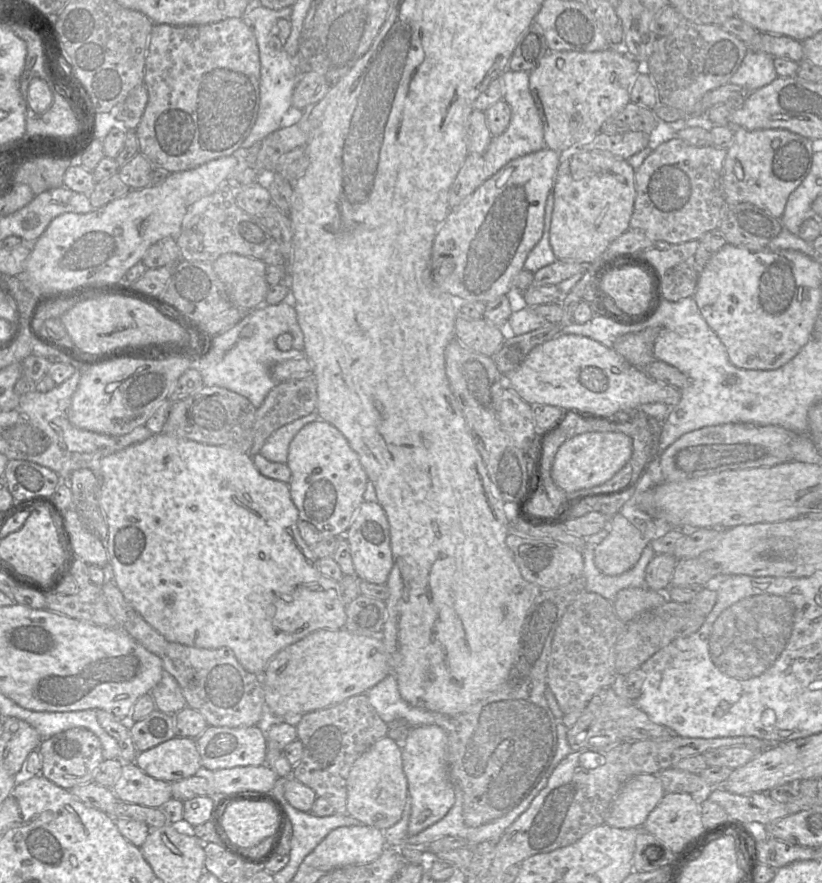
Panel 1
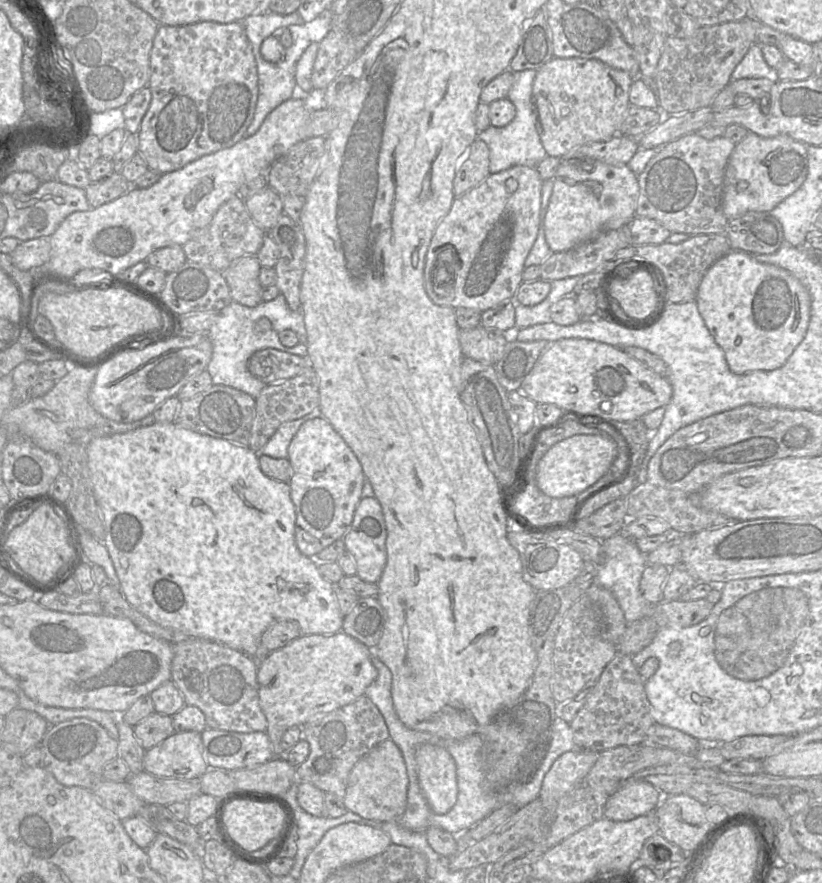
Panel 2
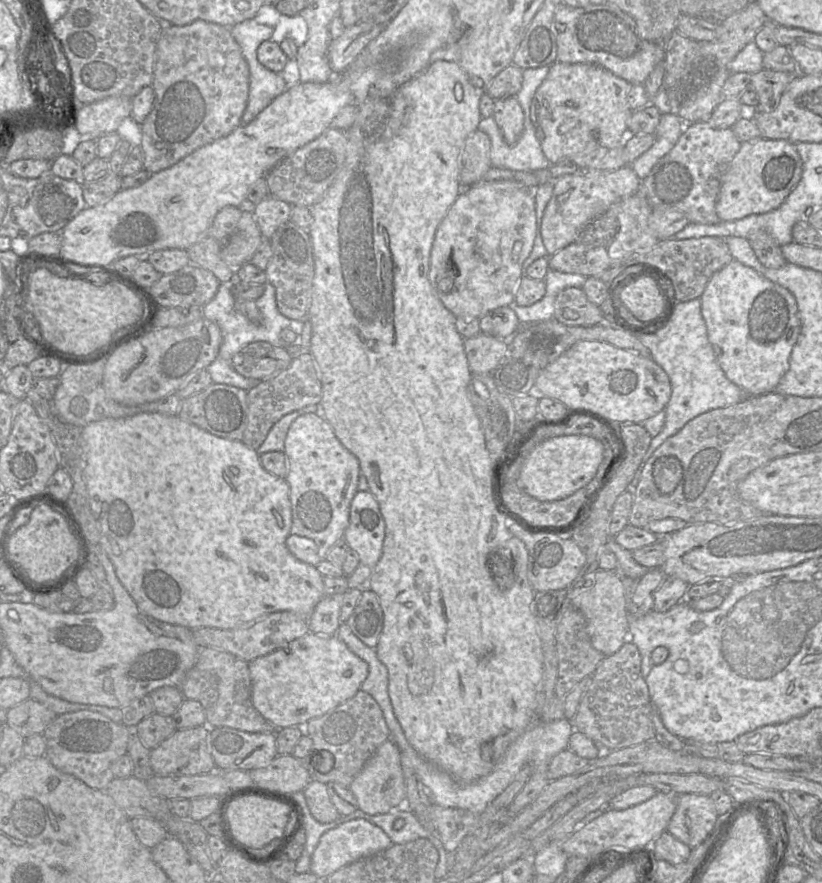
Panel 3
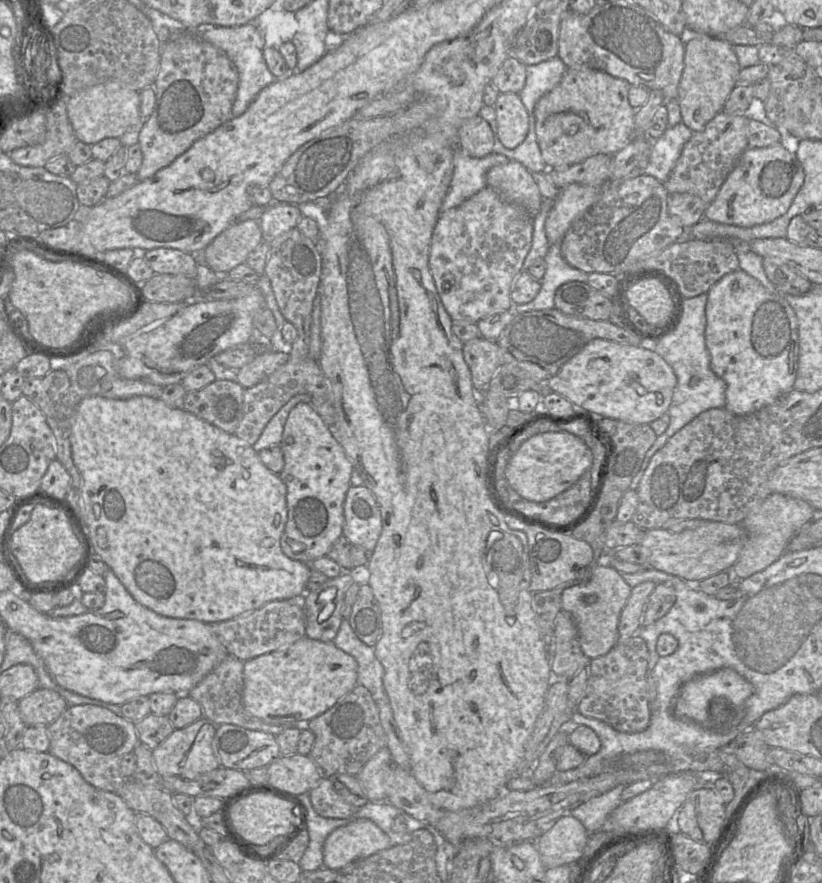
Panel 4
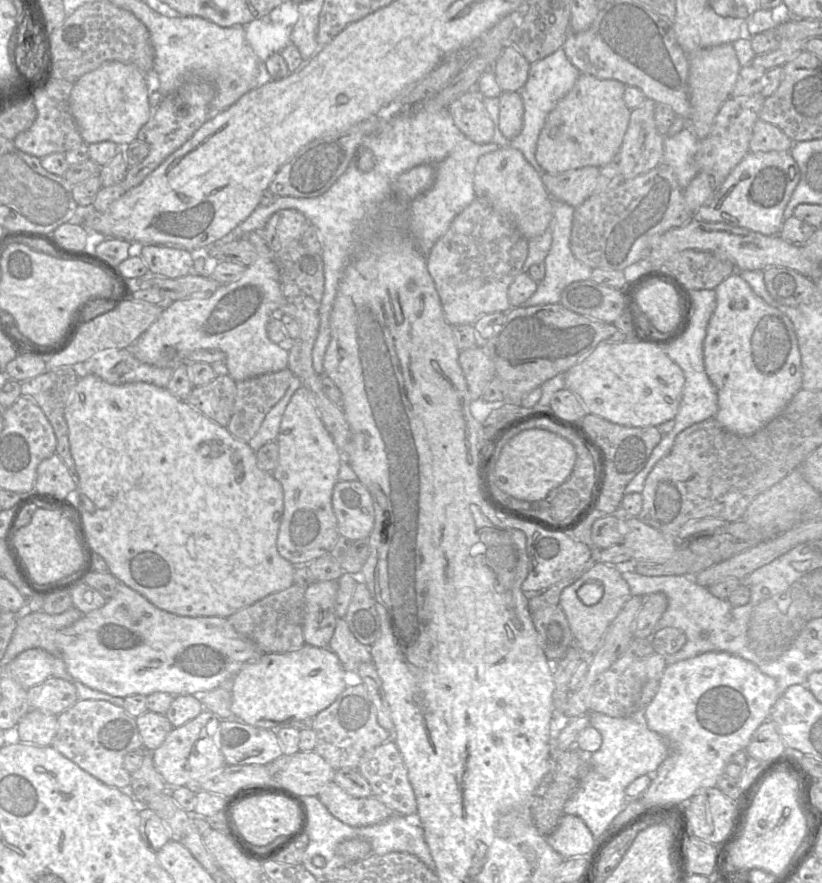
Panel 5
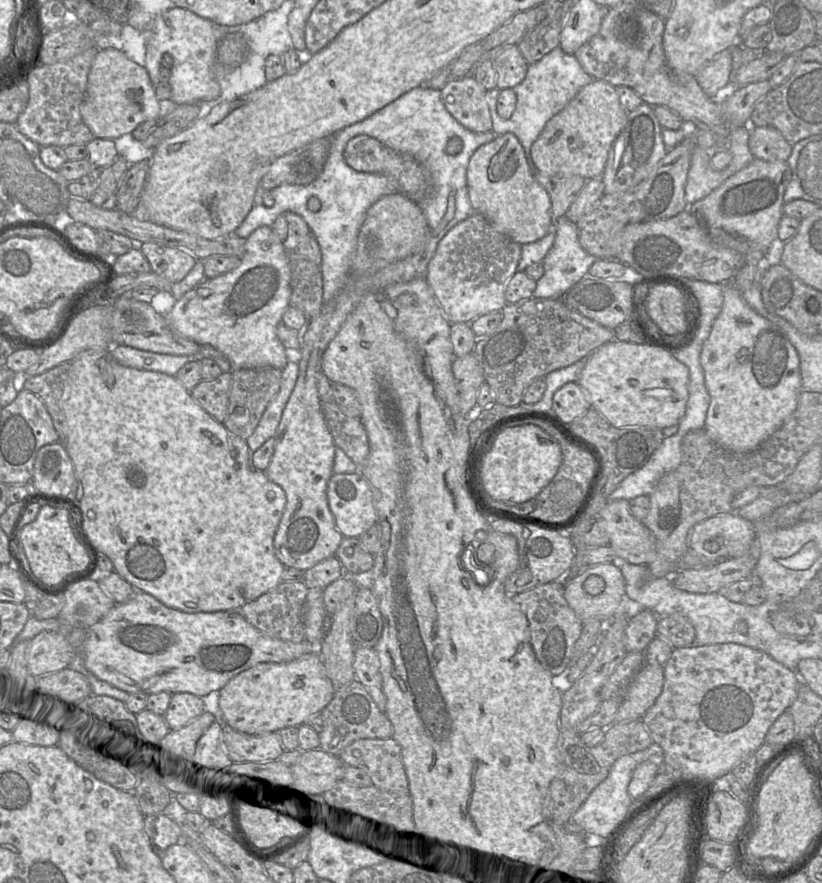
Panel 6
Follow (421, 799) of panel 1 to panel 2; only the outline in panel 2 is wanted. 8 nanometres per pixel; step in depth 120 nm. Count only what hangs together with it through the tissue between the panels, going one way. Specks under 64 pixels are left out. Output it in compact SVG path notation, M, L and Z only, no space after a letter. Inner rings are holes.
M422 744L416 752L417 773L421 791L437 814L447 813L458 795L456 764L442 746Z

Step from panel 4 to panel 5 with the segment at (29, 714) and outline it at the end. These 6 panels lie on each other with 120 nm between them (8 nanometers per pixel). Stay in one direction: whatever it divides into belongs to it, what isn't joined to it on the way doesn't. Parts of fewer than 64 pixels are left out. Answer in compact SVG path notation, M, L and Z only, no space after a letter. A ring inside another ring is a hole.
M49 677L27 690L30 709L58 716L78 701L74 682Z

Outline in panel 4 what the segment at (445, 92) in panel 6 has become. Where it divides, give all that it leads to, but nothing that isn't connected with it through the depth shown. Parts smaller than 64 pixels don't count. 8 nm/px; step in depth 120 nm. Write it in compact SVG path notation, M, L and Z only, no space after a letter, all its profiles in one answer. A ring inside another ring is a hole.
M480 115L465 120L459 128L459 148L474 158L493 152L494 136L489 123Z

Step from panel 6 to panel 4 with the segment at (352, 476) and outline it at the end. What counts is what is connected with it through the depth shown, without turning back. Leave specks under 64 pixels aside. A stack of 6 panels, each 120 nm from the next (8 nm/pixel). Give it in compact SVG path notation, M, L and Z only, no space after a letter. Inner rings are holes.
M364 485L350 486L343 503L343 536L371 553L381 533L381 514L372 492Z

